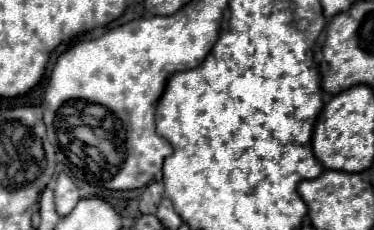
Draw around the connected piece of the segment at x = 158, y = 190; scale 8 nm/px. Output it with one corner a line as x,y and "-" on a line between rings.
152,181
140,197
140,211
142,213
156,213
156,207
162,199
162,193
164,193
164,185
158,181

